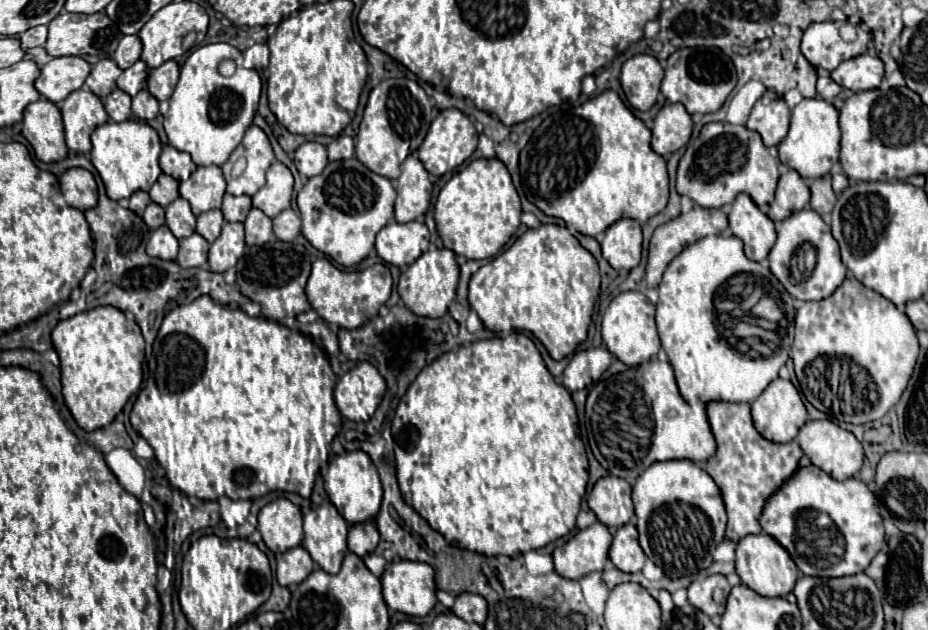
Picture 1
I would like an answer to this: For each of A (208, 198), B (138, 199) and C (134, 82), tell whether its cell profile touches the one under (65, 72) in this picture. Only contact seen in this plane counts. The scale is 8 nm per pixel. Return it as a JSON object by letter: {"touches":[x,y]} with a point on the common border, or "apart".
{"A":"apart","B":"apart","C":"apart"}

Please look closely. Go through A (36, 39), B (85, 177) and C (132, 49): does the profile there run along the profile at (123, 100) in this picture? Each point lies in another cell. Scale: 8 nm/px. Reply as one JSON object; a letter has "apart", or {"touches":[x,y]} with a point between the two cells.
{"A":"apart","B":"apart","C":"apart"}

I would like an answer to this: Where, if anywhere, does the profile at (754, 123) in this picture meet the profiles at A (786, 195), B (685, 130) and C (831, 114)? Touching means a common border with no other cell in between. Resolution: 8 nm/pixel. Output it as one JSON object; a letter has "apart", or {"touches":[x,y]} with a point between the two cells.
{"A":"apart","B":"apart","C":{"touches":[788,129]}}

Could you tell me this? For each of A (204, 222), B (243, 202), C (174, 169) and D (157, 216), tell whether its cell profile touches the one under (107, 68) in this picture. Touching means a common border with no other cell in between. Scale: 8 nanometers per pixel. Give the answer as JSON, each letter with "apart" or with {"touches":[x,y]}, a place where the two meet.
{"A":"apart","B":"apart","C":"apart","D":"apart"}

